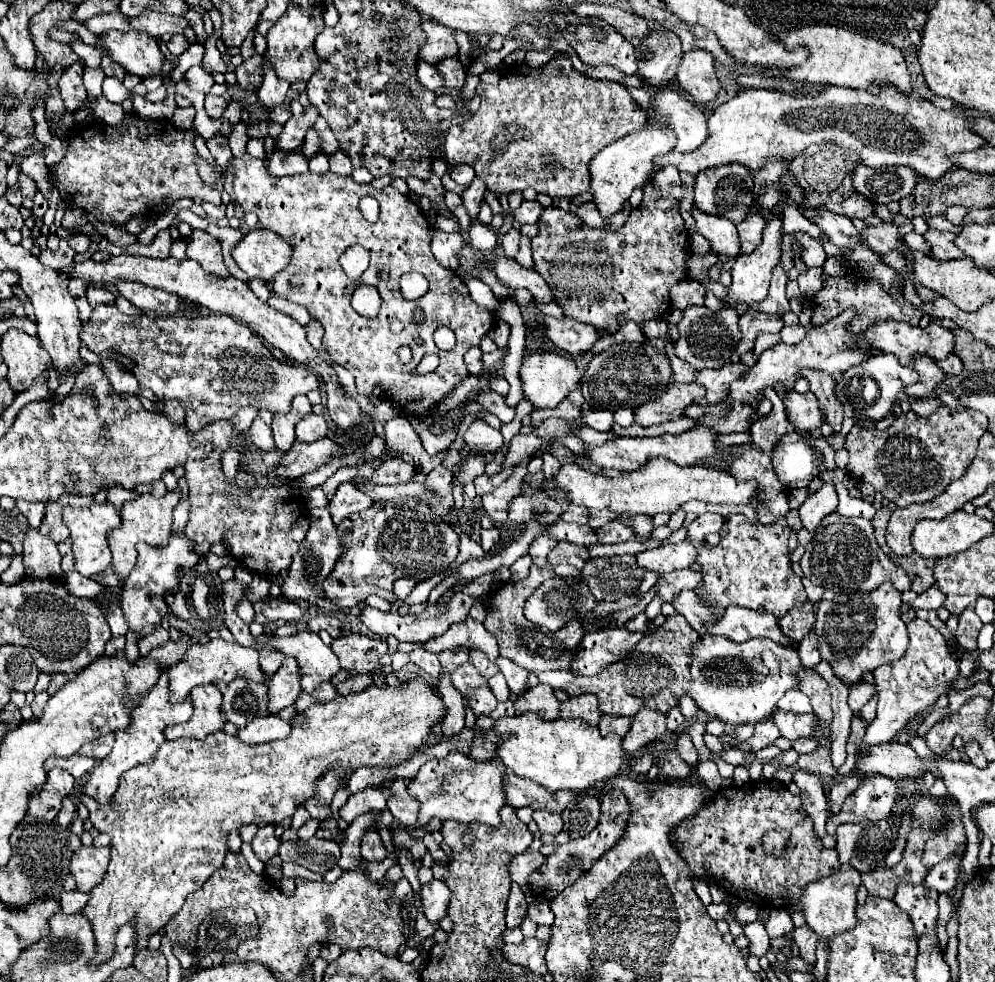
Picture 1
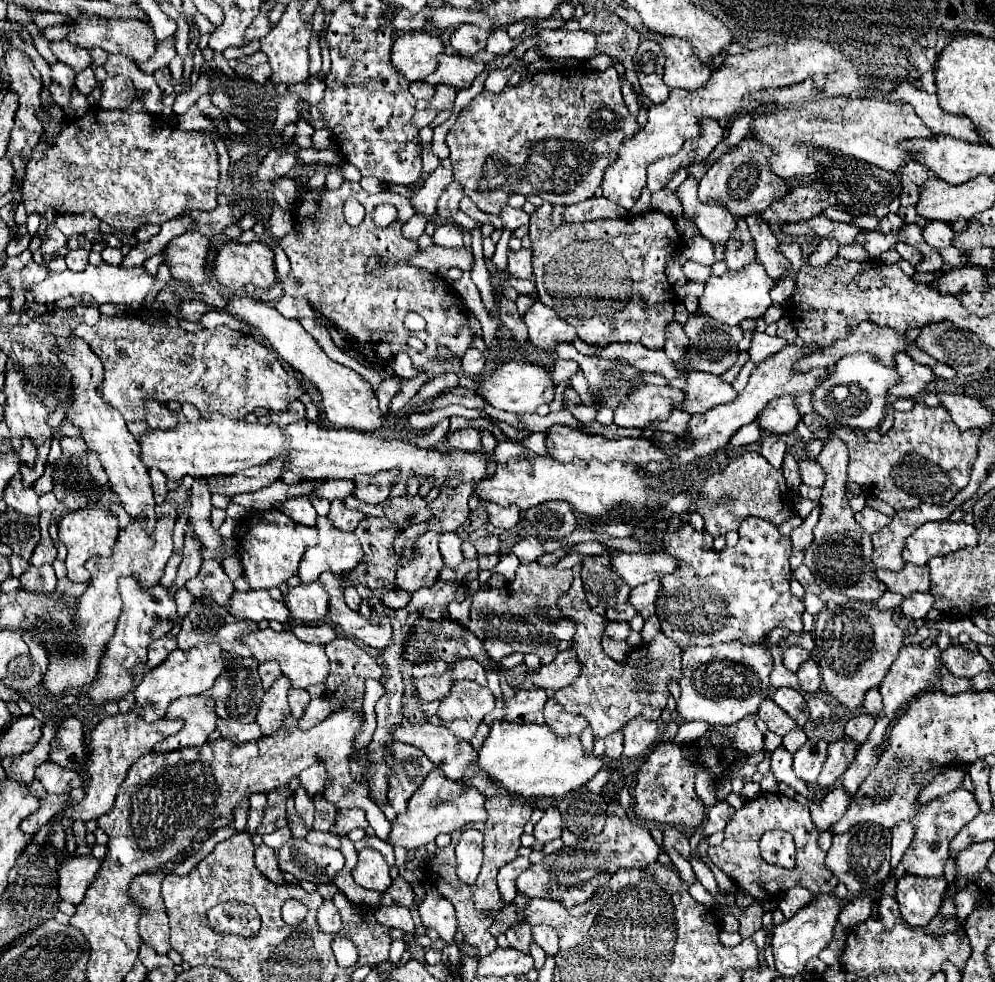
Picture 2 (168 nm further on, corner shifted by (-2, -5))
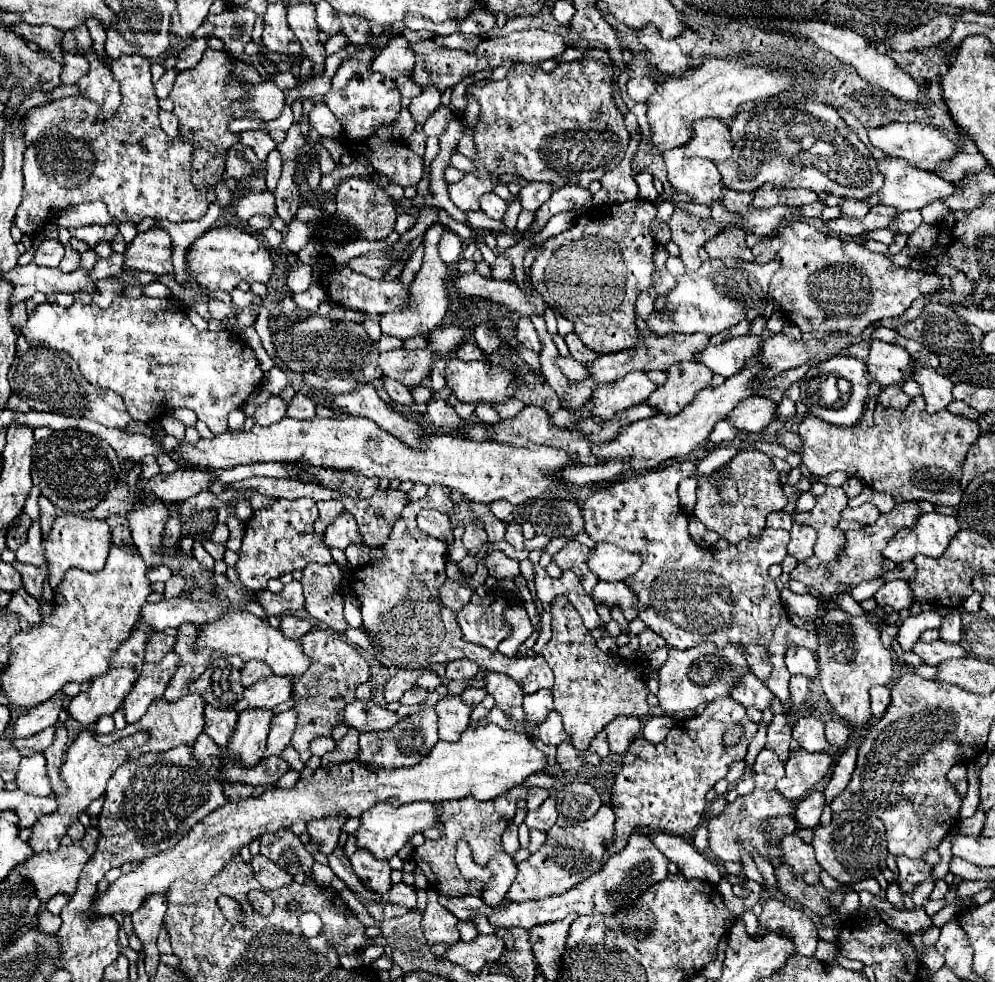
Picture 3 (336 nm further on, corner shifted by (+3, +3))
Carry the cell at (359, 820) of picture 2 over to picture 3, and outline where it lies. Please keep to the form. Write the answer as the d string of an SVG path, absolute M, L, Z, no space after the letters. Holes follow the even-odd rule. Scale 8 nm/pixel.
M338 814L338 816L326 816L318 820L308 822L308 834L310 840L322 844L322 854L332 854L334 848L338 846L338 838L342 832L342 826L348 822L348 816Z

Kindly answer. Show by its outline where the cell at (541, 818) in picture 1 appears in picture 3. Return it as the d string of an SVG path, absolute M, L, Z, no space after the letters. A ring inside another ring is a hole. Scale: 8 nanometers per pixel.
M548 798L538 810L534 812L528 812L526 814L526 826L532 830L542 830L542 832L548 832L554 824L556 824L556 818L558 818L558 812L556 812L556 802L554 798Z

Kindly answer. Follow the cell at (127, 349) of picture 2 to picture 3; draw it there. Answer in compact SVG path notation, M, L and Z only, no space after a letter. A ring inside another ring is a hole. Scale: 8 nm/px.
M122 294L106 310L84 300L76 300L70 308L44 302L38 304L34 314L30 314L28 320L20 326L20 334L24 334L28 340L46 342L56 350L66 350L78 362L84 378L90 384L118 392L132 420L140 422L161 419L168 415L170 408L184 406L194 410L198 420L202 420L212 430L212 434L222 434L228 430L228 414L242 408L248 396L264 380L260 362L248 344L226 330L196 330L176 298L140 296L132 300Z

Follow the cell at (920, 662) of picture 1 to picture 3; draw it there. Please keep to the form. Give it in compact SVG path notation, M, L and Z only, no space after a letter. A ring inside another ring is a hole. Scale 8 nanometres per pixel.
M850 746L842 752L842 756L838 758L834 770L832 770L832 780L828 782L824 794L828 798L828 802L832 802L850 782L852 774L854 774L854 768L856 768L856 758L858 758L858 748L856 746Z

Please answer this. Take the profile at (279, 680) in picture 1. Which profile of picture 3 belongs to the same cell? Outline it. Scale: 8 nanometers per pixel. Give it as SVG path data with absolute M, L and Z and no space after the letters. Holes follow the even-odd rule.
M248 708L240 712L236 734L232 736L232 744L228 744L230 754L240 754L246 766L254 766L264 758L266 738L274 720L272 710L264 708Z

